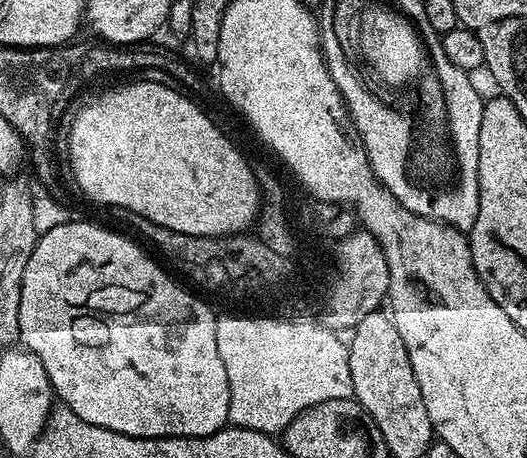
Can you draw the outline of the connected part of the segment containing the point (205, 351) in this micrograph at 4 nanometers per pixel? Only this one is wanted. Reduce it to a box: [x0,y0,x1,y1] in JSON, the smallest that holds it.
[18,218,229,438]

